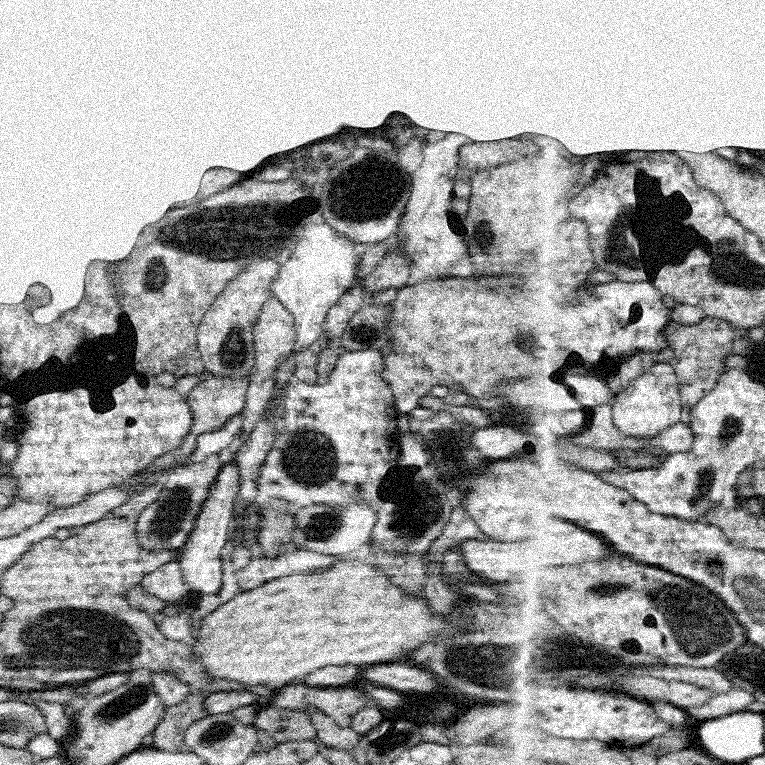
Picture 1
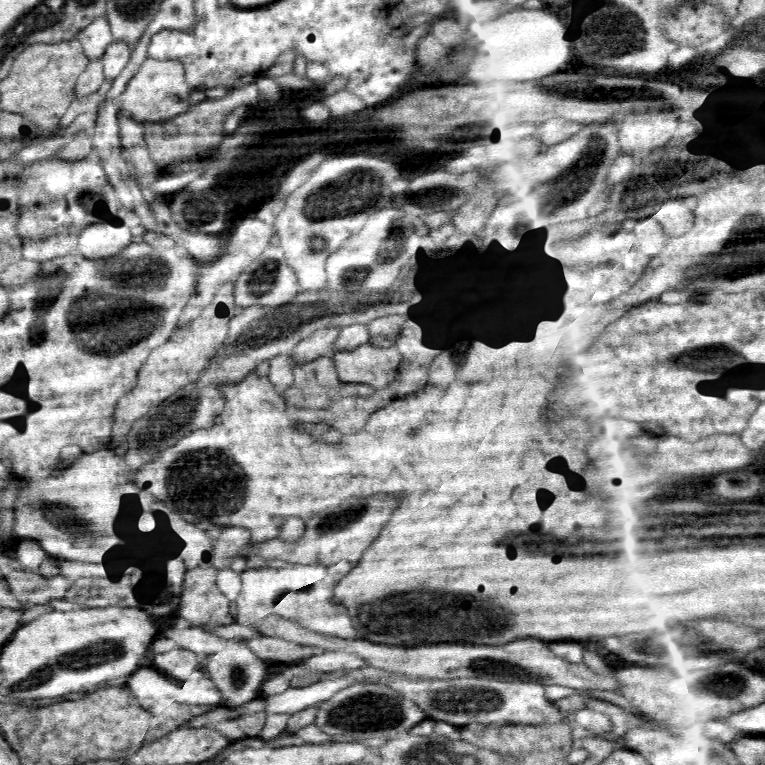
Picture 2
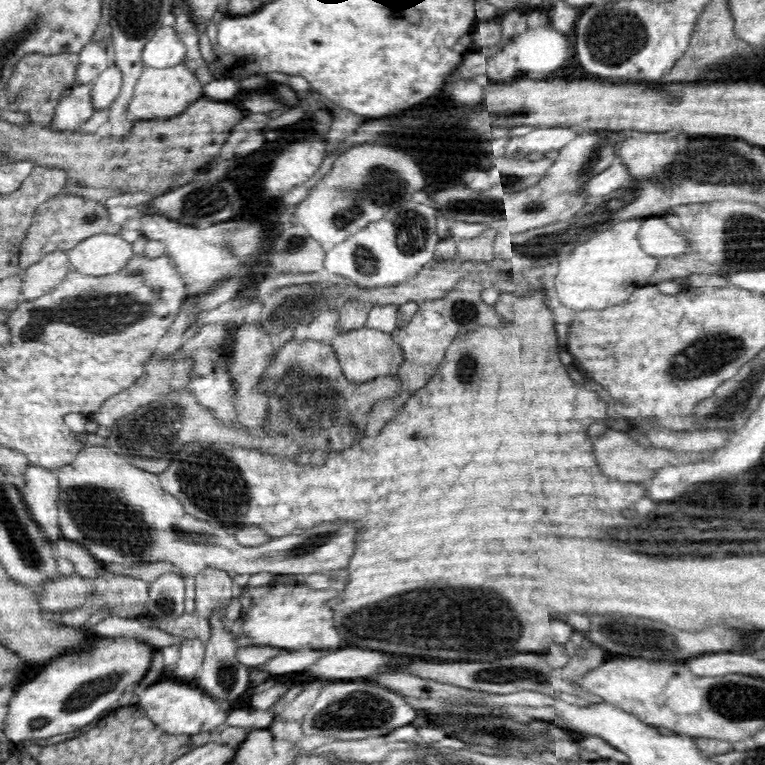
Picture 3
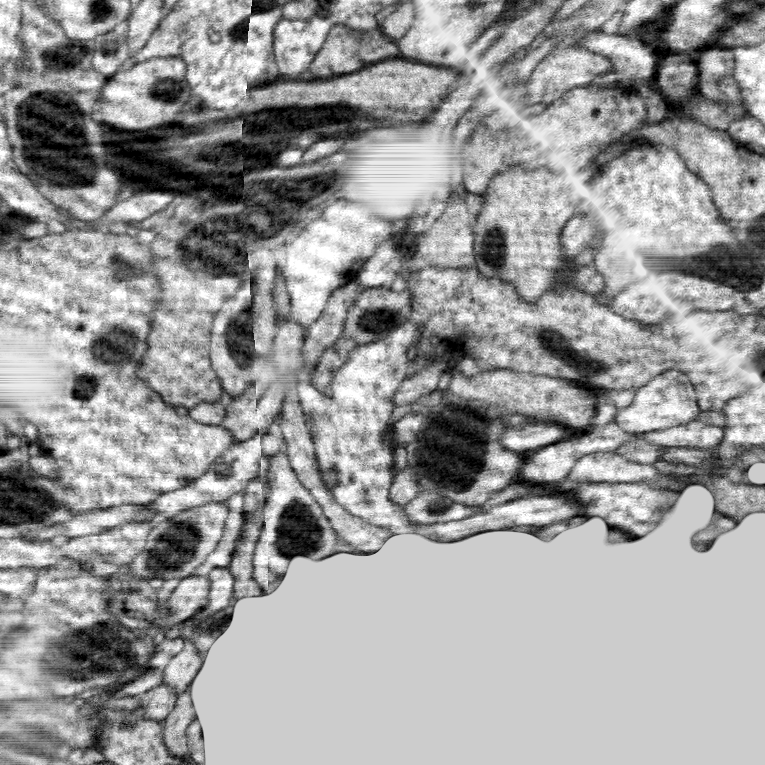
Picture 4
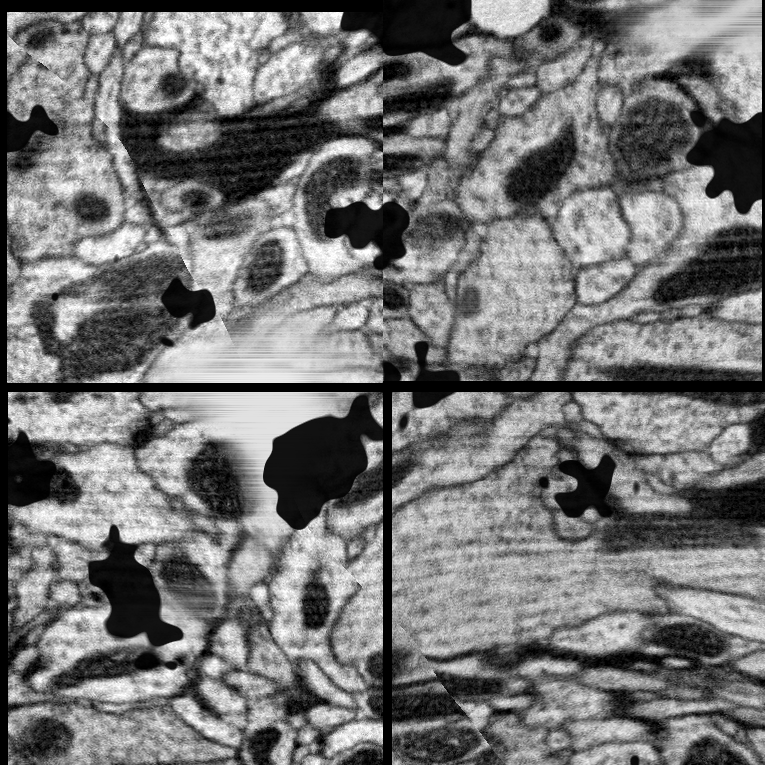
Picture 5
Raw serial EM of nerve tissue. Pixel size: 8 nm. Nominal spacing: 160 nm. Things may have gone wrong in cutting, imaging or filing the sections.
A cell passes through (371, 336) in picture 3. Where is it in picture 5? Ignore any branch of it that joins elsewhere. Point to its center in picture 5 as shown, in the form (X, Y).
(405, 340)

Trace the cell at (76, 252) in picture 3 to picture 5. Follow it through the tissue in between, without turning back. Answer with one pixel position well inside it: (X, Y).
(120, 244)

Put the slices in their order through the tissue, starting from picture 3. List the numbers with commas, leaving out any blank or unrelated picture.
3, 2, 5, 4, 1

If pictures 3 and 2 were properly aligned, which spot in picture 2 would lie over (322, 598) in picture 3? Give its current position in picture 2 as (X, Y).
(340, 582)

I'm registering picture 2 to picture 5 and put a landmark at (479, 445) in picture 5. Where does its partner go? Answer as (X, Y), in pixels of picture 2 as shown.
(489, 452)

